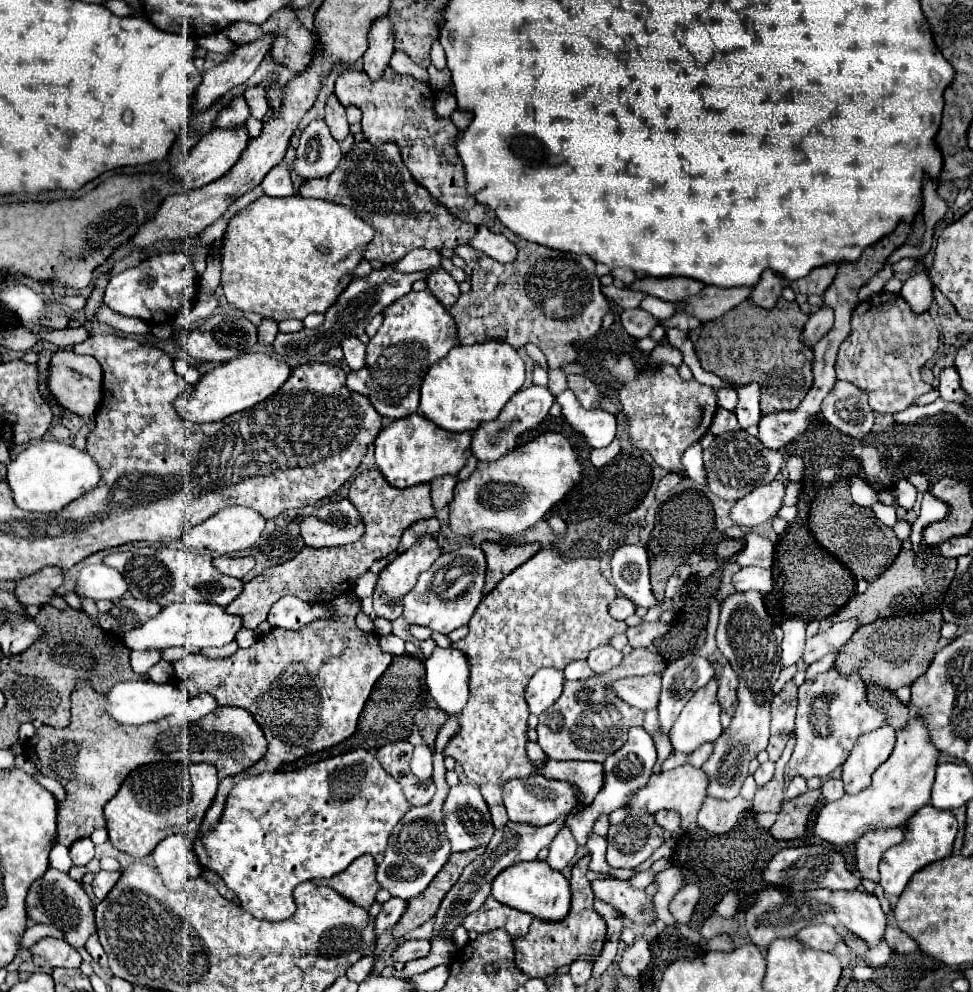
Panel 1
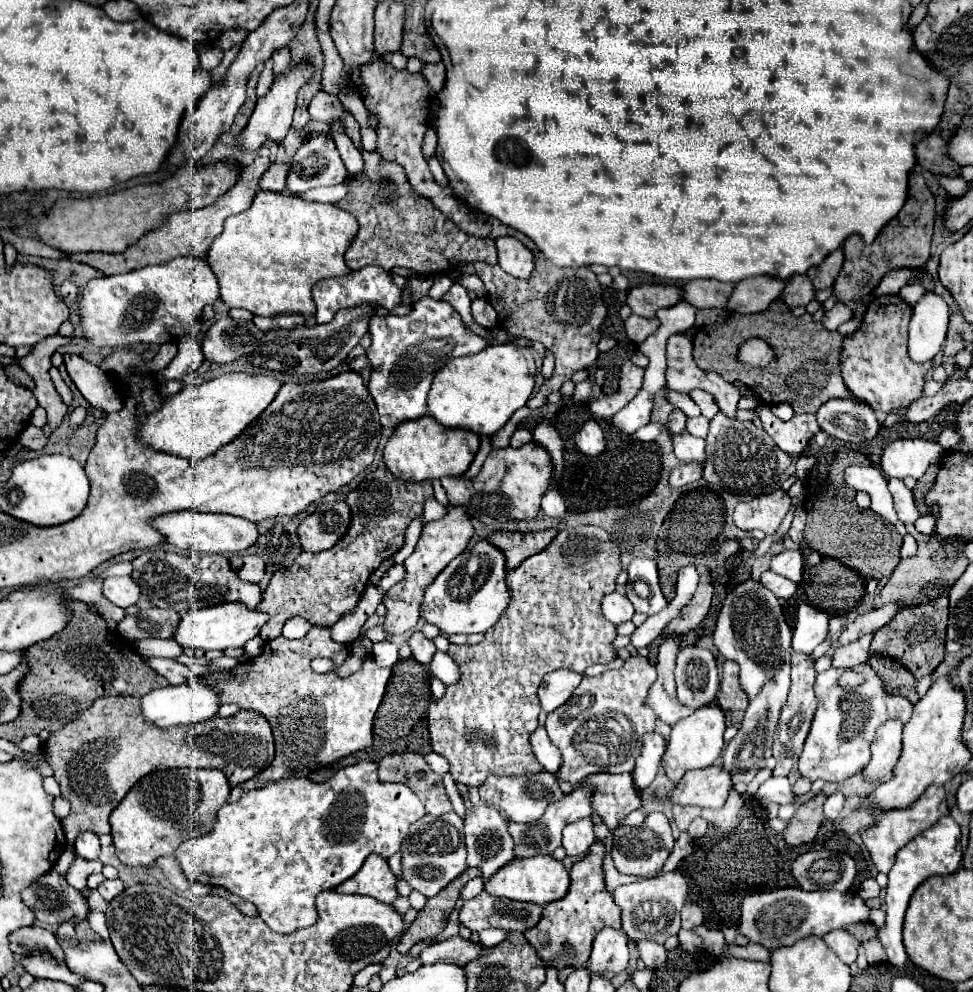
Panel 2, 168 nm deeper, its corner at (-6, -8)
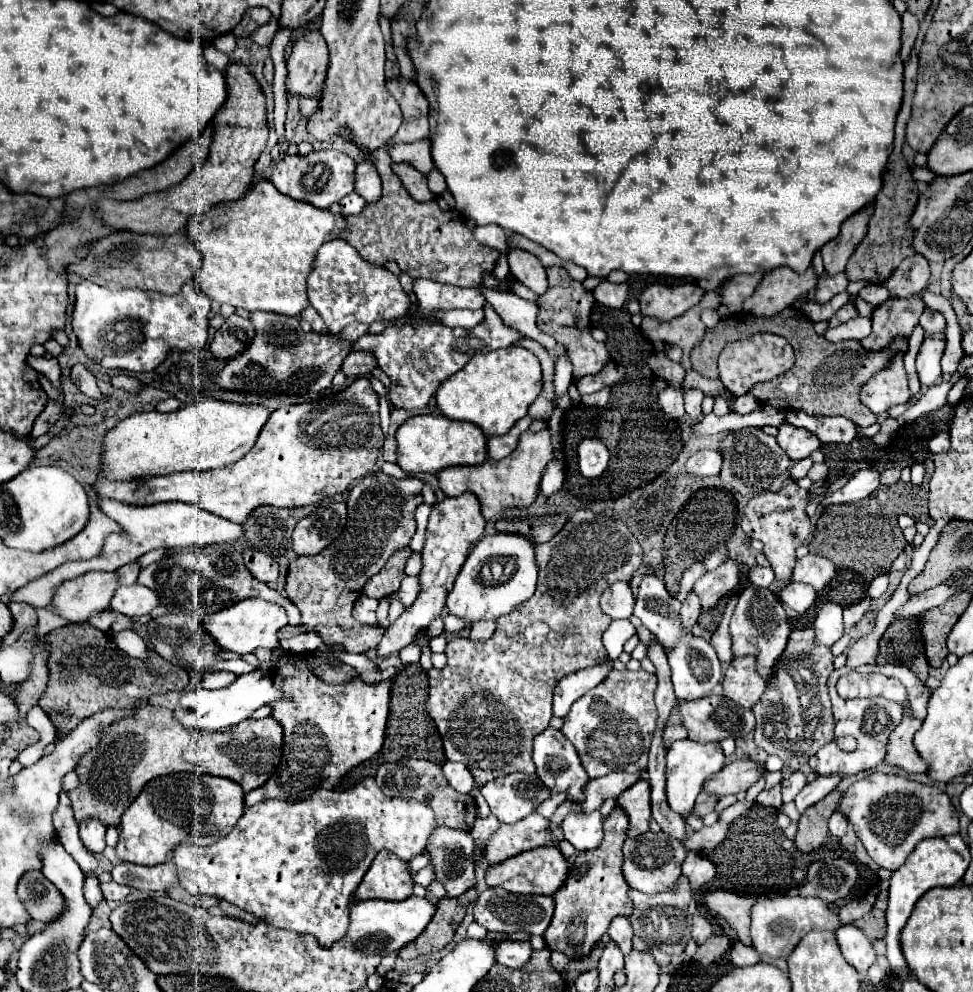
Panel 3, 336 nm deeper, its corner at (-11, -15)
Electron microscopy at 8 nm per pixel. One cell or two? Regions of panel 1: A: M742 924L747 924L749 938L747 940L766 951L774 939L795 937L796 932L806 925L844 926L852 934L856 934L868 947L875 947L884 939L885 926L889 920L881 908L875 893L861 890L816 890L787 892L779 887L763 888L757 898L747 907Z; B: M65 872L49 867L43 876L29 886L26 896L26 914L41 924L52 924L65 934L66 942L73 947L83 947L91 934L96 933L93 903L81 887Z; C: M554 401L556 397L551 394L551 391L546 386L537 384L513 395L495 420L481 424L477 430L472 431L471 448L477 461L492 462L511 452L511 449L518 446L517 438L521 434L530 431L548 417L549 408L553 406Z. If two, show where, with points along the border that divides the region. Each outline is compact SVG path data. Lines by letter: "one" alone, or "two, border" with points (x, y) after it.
A: one
B: one
C: one

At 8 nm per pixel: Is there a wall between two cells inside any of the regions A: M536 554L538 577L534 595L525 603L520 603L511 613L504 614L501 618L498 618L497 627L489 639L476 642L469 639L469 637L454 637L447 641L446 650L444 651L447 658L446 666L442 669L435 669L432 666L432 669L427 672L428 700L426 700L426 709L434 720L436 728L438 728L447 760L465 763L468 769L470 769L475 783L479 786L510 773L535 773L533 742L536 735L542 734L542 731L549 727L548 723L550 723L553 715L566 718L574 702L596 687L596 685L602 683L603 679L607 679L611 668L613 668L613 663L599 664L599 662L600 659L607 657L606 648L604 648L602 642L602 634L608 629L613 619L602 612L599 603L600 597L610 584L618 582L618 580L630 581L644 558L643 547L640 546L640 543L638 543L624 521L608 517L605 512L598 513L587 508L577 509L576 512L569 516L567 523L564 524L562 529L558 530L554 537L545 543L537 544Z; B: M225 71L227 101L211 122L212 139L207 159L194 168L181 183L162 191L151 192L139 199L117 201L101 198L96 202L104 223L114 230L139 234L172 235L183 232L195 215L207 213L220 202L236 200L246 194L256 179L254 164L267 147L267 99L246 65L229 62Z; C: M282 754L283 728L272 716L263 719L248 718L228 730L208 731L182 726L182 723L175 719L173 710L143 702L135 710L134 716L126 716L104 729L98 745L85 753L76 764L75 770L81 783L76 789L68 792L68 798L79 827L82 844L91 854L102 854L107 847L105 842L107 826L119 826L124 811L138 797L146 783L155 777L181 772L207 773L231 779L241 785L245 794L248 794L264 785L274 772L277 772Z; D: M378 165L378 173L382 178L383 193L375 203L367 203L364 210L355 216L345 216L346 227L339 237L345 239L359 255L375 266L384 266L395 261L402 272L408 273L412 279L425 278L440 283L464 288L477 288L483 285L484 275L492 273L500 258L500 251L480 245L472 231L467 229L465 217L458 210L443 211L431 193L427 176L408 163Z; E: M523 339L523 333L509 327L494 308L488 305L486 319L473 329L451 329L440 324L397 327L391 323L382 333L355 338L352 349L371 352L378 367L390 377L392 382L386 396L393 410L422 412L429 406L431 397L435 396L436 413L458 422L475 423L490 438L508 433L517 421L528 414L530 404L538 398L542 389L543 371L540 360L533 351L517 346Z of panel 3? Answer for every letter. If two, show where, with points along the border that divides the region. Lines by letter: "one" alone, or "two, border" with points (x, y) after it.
A: two, border (598, 664), (570, 672), (555, 685), (552, 694), (552, 711), (554, 714)
B: one
C: two, border (77, 822), (81, 819), (94, 817), (106, 826)
D: two, border (392, 169), (405, 190), (414, 199), (420, 202), (430, 199), (434, 200)
E: two, border (516, 346), (512, 345), (490, 350), (483, 354), (474, 354), (437, 387), (435, 395)

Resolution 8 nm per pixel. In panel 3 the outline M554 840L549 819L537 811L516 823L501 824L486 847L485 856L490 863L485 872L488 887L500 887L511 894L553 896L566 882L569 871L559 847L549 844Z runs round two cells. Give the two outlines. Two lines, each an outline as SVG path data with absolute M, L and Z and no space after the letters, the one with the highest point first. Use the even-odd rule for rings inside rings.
M535 811L516 823L501 824L500 829L488 841L485 856L490 864L500 863L523 854L523 851L547 846L554 840L549 819Z
M547 845L523 851L514 858L505 859L500 863L490 864L486 869L486 883L488 887L500 887L511 894L521 895L551 895L553 896L559 887L566 882L569 871L567 860L560 853L558 846Z

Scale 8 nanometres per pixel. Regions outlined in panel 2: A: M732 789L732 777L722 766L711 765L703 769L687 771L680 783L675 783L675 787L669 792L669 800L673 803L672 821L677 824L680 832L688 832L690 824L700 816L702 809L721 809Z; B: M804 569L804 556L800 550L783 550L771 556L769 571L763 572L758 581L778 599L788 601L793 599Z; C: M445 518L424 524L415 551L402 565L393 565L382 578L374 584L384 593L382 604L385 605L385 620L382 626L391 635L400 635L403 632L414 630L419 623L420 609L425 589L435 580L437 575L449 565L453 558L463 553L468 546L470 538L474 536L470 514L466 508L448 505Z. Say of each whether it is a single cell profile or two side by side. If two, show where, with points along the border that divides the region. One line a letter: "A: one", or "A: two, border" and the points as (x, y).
A: two, border (673, 805), (698, 806), (701, 809)
B: two, border (769, 571), (774, 571), (797, 583)
C: two, border (401, 565), (404, 567), (403, 576), (397, 583), (383, 592)

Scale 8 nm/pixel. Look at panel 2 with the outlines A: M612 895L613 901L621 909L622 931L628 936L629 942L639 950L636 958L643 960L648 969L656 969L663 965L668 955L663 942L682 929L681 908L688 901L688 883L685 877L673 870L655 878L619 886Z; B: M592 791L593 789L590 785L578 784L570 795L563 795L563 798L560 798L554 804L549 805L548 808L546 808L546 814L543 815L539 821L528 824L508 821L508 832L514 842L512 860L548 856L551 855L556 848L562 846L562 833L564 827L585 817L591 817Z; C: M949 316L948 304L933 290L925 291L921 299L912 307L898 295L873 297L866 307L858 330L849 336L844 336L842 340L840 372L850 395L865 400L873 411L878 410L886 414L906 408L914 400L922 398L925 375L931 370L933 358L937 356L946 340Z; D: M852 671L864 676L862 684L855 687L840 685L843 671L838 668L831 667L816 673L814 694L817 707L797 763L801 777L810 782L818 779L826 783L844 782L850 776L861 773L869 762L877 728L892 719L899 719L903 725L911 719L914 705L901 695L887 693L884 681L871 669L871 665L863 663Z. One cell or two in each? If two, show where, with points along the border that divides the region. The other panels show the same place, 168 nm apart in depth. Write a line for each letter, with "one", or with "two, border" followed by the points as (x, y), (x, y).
A: two, border (634, 944), (640, 939), (652, 939), (662, 945)
B: one
C: two, border (912, 307), (910, 320), (907, 325), (908, 355), (918, 362), (932, 360)
D: one

